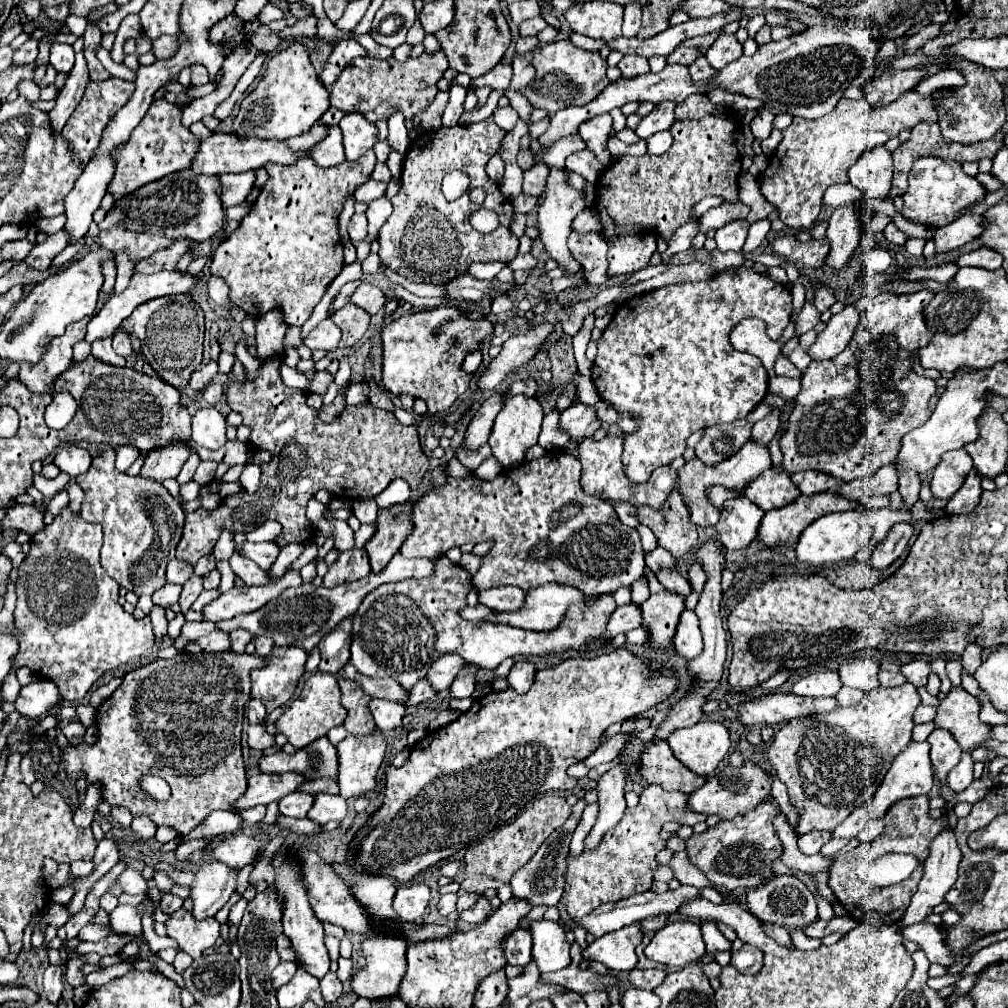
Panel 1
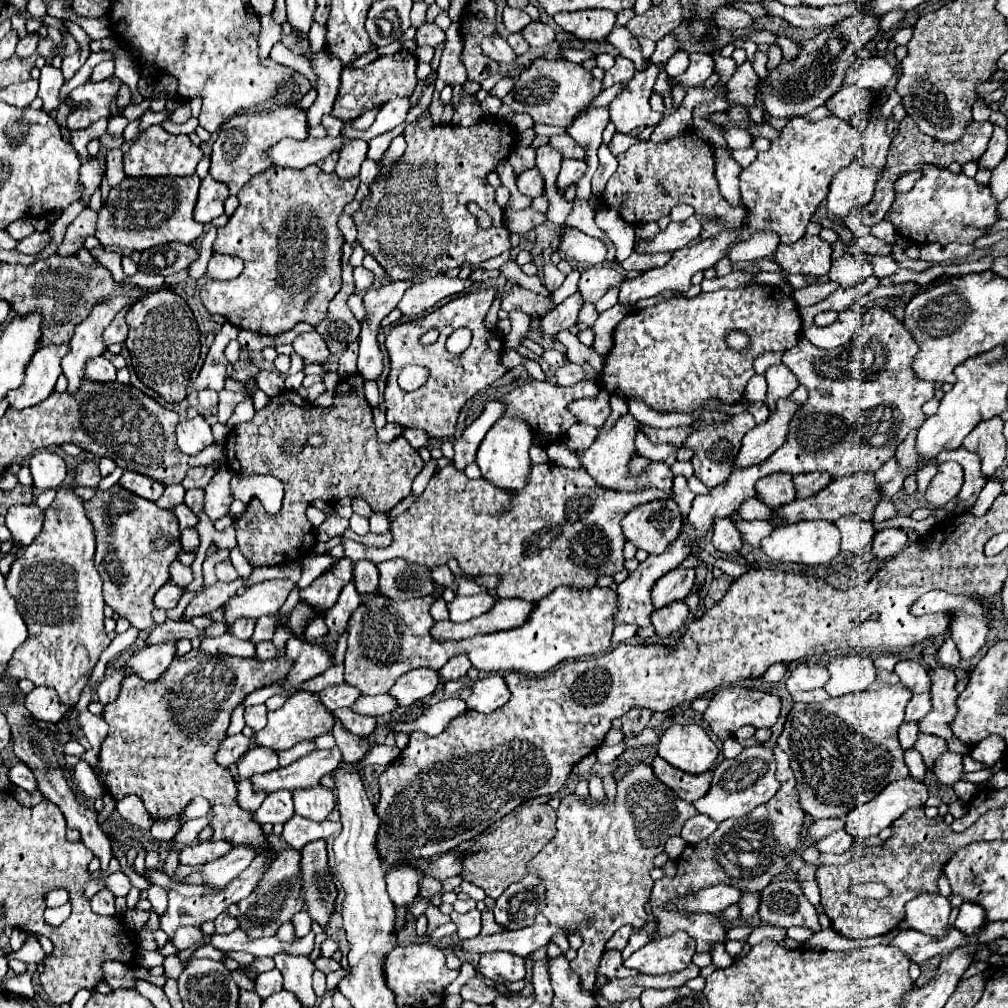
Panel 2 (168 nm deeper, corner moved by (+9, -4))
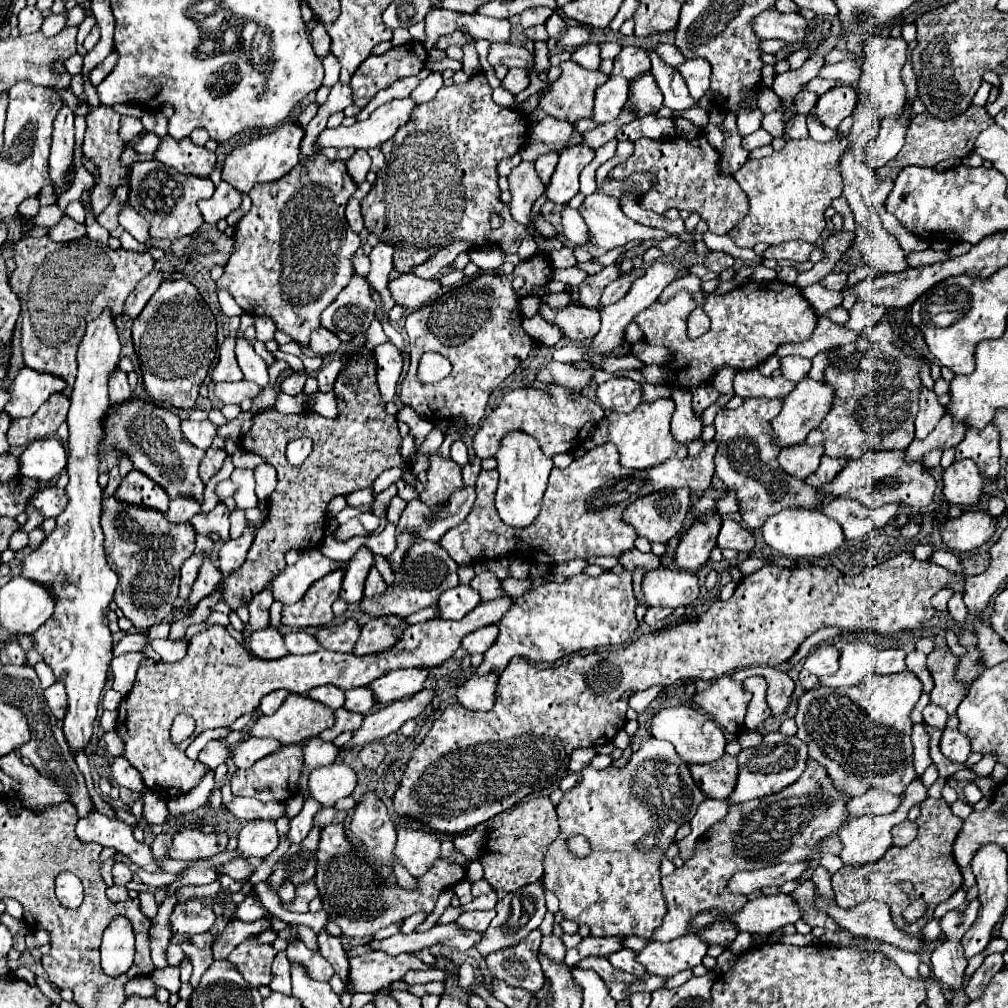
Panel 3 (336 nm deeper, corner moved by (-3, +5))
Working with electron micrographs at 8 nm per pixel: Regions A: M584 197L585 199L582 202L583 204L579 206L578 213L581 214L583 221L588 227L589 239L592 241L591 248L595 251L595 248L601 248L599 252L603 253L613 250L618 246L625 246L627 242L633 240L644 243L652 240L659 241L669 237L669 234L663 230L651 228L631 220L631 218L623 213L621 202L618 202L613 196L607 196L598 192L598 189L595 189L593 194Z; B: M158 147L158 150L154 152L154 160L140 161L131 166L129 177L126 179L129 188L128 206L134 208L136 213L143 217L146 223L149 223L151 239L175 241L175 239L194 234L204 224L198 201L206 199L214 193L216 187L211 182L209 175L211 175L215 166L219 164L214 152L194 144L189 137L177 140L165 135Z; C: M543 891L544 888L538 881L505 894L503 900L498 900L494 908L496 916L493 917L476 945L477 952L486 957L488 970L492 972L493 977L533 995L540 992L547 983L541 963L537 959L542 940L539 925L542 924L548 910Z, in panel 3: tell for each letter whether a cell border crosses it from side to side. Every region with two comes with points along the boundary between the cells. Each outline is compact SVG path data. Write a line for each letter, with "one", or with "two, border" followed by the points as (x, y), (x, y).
A: one
B: two, border (154, 160), (165, 163), (180, 173), (209, 178)
C: two, border (538, 928), (533, 929), (523, 940), (514, 946), (504, 947), (490, 953), (486, 957)

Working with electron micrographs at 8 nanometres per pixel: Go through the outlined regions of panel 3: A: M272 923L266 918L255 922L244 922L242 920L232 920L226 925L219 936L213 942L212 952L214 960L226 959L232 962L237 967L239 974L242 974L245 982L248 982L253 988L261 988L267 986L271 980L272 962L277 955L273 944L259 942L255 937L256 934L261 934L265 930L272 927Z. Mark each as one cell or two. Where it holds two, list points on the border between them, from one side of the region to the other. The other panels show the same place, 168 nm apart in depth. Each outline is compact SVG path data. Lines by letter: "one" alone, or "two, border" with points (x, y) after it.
A: two, border (254, 936), (250, 935), (243, 939), (226, 956), (226, 959)

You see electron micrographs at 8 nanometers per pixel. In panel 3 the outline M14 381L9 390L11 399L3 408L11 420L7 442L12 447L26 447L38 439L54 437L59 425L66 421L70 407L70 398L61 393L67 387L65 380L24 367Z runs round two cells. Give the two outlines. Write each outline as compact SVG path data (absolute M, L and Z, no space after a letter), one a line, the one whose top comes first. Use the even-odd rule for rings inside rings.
M26 367L14 381L9 390L11 399L3 408L10 420L33 416L52 394L60 394L67 387L62 378Z
M62 393L52 394L33 416L11 420L7 429L7 442L12 447L26 447L38 439L54 437L59 425L66 421L69 407L70 398Z

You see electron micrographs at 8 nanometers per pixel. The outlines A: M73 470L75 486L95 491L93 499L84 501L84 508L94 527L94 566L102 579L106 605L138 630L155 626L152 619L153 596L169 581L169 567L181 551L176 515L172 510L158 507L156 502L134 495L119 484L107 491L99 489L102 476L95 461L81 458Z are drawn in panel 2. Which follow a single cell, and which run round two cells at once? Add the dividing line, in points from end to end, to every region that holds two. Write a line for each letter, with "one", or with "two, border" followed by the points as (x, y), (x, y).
A: one

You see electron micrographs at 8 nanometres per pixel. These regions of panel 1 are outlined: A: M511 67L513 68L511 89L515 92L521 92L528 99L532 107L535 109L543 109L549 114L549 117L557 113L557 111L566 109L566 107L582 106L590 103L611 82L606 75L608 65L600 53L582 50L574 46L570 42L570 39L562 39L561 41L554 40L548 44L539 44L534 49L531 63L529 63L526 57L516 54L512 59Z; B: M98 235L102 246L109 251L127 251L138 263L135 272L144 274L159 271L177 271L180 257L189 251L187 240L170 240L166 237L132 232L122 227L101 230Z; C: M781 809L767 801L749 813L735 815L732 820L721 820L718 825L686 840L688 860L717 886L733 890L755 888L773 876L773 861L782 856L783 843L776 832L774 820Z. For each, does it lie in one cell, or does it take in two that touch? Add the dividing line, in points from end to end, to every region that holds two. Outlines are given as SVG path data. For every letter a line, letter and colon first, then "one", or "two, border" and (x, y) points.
A: two, border (531, 63), (534, 69), (533, 78), (527, 87), (523, 87), (519, 91)
B: two, border (173, 242), (159, 248), (138, 262)
C: one

